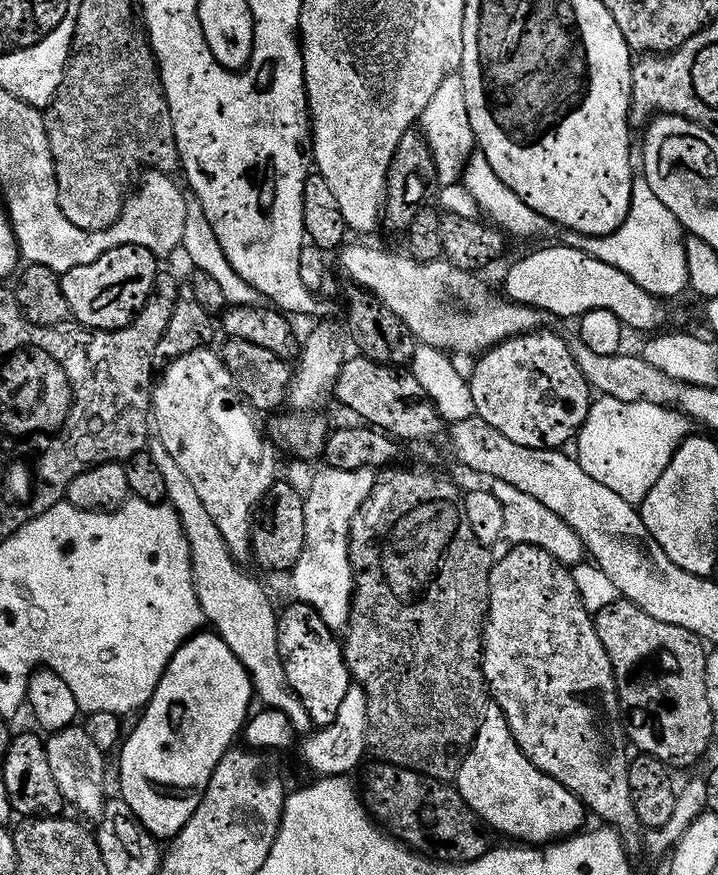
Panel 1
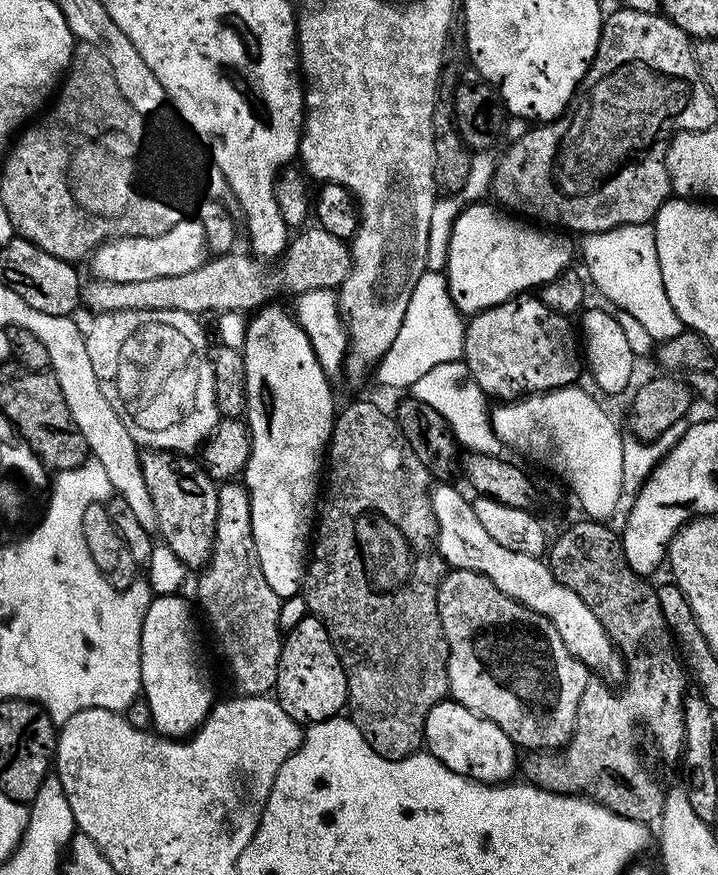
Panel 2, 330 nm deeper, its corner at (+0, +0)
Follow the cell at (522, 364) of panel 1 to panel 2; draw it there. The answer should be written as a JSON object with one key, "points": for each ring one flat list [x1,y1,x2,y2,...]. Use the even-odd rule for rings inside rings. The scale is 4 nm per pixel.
{"points":[[528,294,475,313,464,326,462,359,485,397,497,396,500,402,567,388,579,381,580,372,582,376,582,352,573,321]]}

